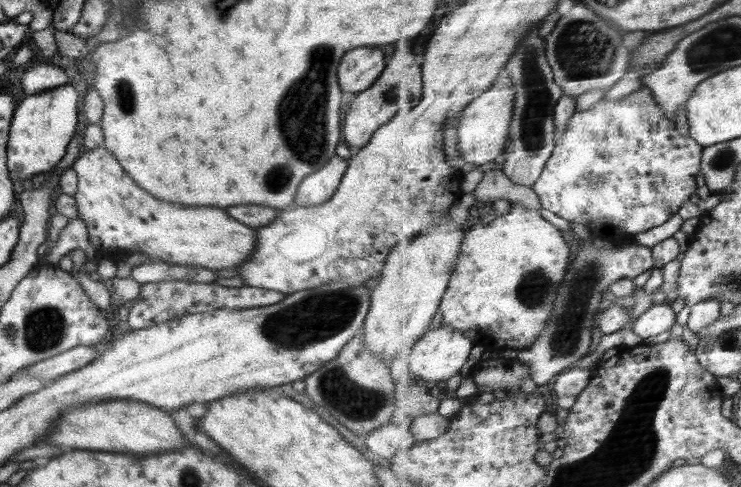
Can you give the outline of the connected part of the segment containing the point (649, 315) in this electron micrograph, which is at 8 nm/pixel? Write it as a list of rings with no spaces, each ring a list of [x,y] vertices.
[[[653,304],[641,317],[633,320],[629,326],[636,335],[643,339],[670,332],[674,326],[678,326],[678,314],[671,304]]]

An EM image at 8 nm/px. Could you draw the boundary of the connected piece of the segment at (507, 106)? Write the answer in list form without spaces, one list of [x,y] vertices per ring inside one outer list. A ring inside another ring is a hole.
[[[504,74],[495,85],[472,102],[466,110],[460,114],[458,124],[458,150],[467,163],[472,165],[494,162],[498,156],[505,154],[507,144],[511,138],[512,122],[515,119],[515,106],[518,91],[516,82],[508,74]]]

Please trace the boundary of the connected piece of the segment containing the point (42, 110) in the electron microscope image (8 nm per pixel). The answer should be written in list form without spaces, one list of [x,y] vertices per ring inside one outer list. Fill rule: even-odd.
[[[70,83],[41,93],[24,95],[12,116],[8,138],[8,172],[11,180],[32,179],[40,172],[48,174],[63,158],[78,124],[78,92]]]

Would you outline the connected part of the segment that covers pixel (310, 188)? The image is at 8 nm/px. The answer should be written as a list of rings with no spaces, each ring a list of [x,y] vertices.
[[[335,154],[320,170],[302,179],[295,196],[294,206],[316,206],[330,200],[339,187],[346,169],[347,161]]]

